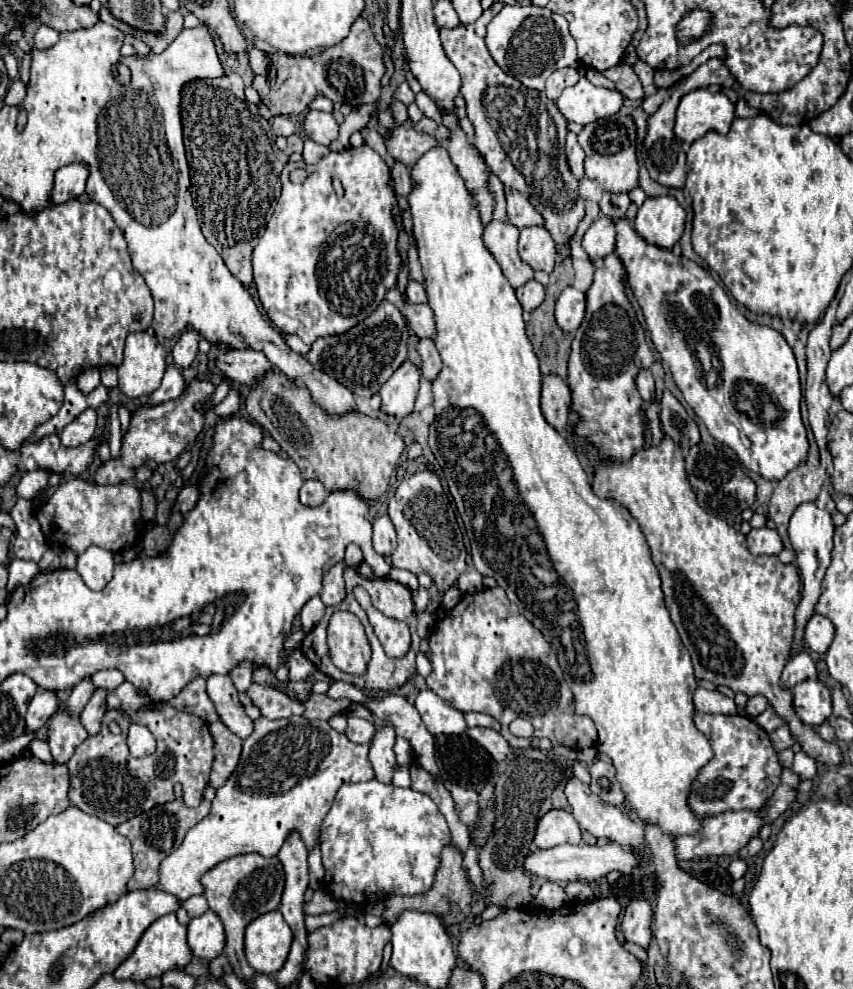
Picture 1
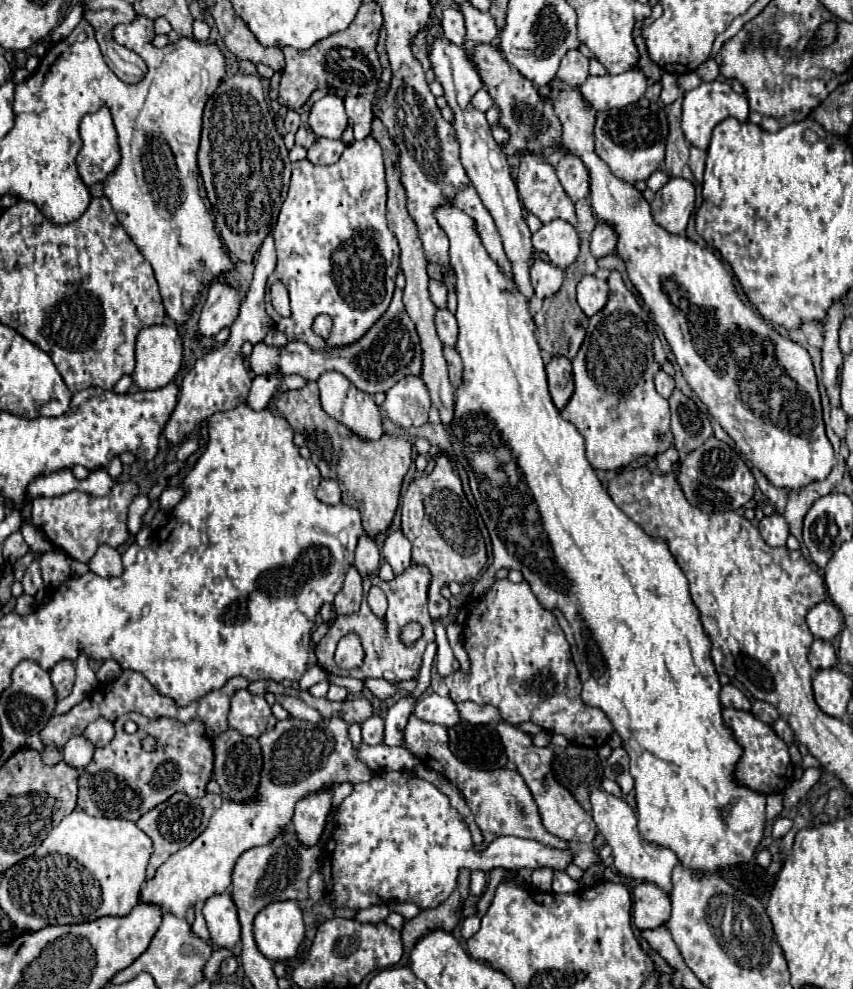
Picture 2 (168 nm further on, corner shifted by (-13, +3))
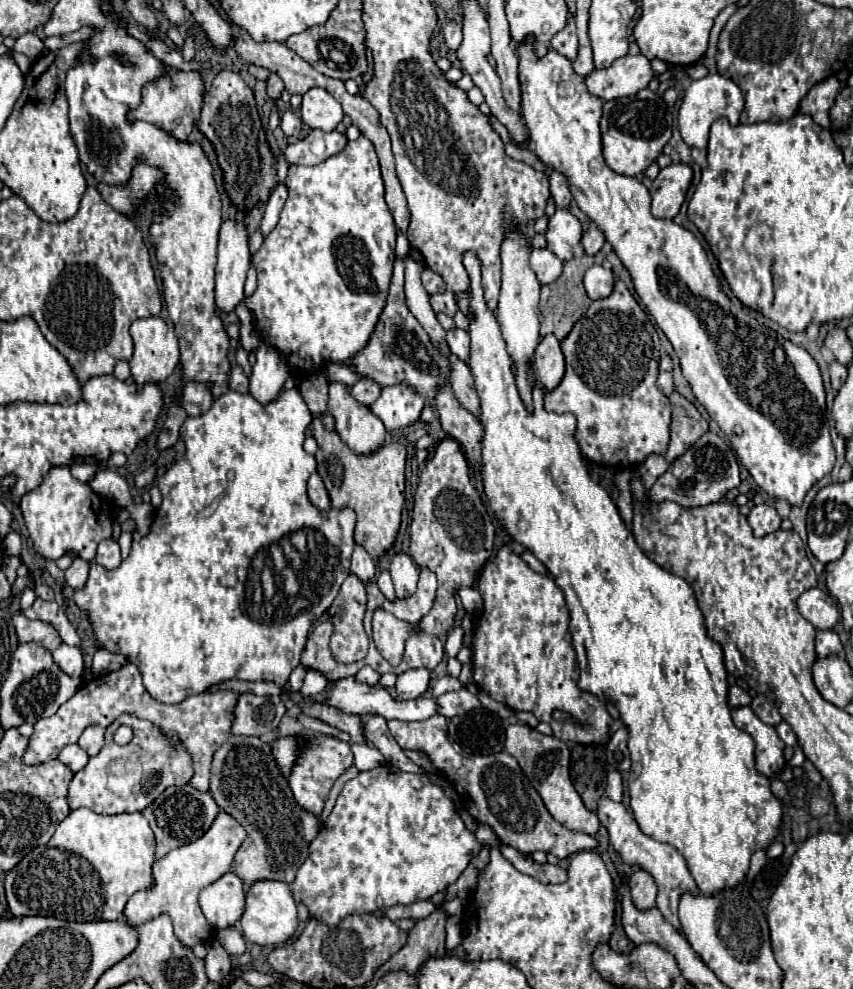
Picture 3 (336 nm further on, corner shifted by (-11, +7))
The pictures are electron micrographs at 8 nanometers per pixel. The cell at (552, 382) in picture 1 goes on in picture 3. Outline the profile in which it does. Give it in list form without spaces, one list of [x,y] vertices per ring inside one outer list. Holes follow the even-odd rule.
[[[549,333],[541,339],[541,343],[535,349],[533,363],[535,363],[537,379],[545,385],[545,389],[549,391],[555,389],[565,373],[565,361],[563,361],[563,353],[557,337]]]

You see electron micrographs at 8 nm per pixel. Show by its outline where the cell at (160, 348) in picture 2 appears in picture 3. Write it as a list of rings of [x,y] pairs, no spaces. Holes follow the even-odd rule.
[[[161,317],[137,319],[131,325],[131,337],[135,343],[135,351],[129,365],[131,365],[131,377],[135,379],[135,383],[141,385],[141,383],[165,381],[179,365],[179,347],[177,347],[177,335],[173,327],[167,325]]]

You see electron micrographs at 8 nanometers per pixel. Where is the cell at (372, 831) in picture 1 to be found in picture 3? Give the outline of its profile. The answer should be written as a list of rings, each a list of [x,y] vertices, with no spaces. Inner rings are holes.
[[[385,763],[345,783],[333,811],[321,825],[317,837],[309,843],[309,857],[303,861],[289,887],[293,899],[307,905],[313,919],[325,921],[325,925],[337,925],[341,919],[355,913],[377,913],[391,905],[431,899],[457,881],[479,849],[481,843],[467,831],[461,817],[455,813],[453,801],[441,787],[433,785],[425,775],[405,773]]]

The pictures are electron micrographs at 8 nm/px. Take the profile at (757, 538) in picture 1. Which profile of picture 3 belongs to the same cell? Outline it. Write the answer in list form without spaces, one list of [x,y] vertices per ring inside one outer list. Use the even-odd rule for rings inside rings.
[[[761,503],[761,505],[755,505],[755,507],[749,511],[747,523],[749,523],[749,527],[753,529],[753,535],[755,535],[755,537],[763,537],[763,535],[773,533],[773,531],[779,529],[781,517],[777,515],[777,511],[775,511],[773,505]]]

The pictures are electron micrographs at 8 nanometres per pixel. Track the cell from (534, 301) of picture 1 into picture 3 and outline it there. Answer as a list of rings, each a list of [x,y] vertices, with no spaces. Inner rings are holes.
[[[531,249],[529,263],[531,263],[531,269],[535,271],[541,285],[553,283],[563,271],[563,263],[549,249]]]

